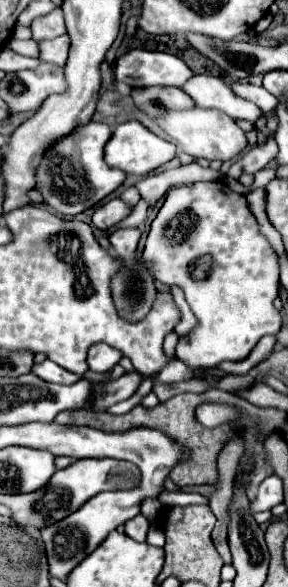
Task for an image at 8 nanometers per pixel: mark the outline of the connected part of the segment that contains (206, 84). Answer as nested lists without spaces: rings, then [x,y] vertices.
[[[197,74],[181,88],[193,98],[199,108],[215,108],[229,114],[231,118],[245,118],[249,122],[257,122],[263,116],[259,106],[235,96],[221,78]]]

